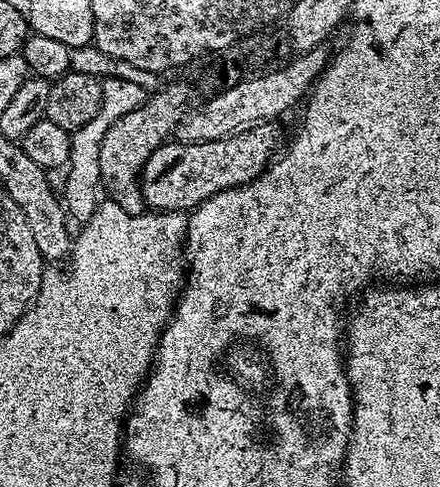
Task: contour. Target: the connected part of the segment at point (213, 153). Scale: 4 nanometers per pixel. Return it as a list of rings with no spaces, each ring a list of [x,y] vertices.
[[[272,122],[254,125],[218,141],[198,141],[196,144],[165,142],[150,154],[140,171],[143,203],[157,212],[184,212],[196,208],[203,200],[222,190],[257,180],[281,147],[276,126]]]

